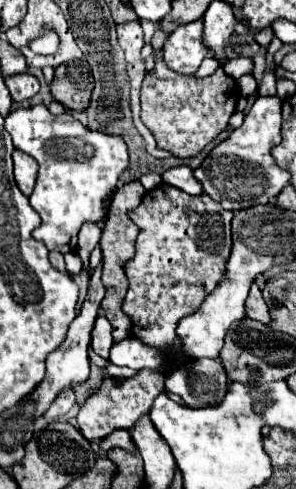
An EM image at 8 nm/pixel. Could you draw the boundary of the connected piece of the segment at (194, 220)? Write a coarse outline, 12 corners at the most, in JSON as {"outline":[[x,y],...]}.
{"outline":[[169,184],[129,212],[131,338],[189,370],[177,324],[221,284],[231,218]]}

